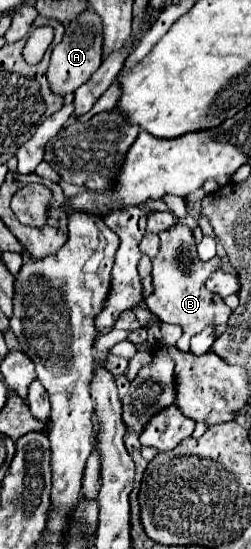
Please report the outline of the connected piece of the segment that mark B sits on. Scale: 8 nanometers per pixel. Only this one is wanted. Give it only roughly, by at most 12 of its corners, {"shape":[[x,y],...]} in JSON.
{"shape":[[186,225],[160,233],[148,309],[182,327],[176,349],[230,309],[204,283],[220,267],[198,261]]}

